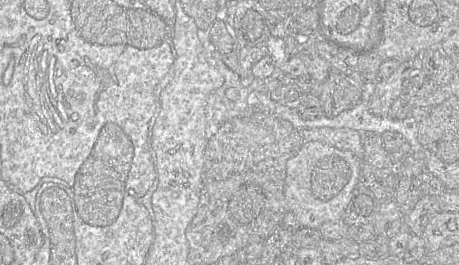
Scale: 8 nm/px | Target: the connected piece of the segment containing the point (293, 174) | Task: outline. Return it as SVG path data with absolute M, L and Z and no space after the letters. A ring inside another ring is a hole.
M319 141L305 142L286 164L284 197L300 227L318 229L323 223L342 220L351 194L359 184L361 161L352 153Z

